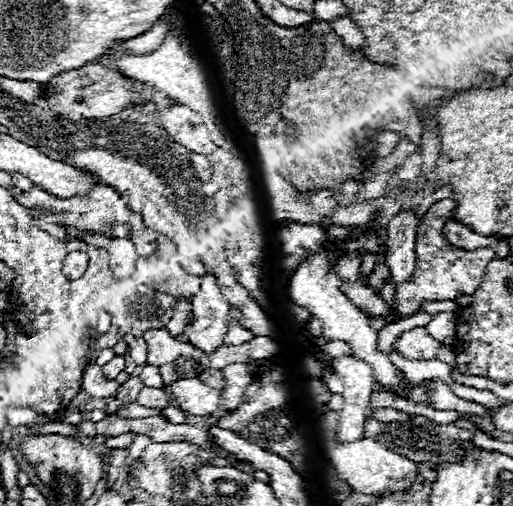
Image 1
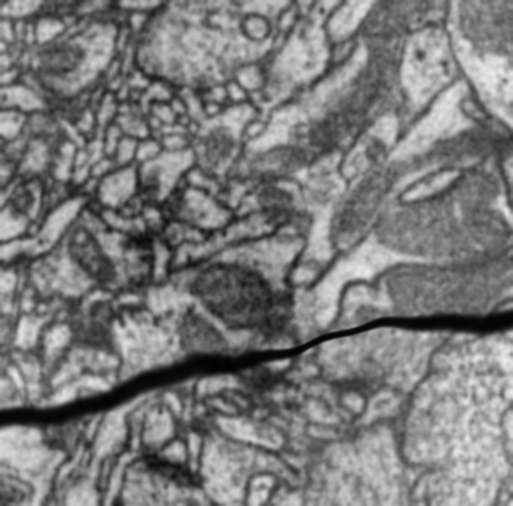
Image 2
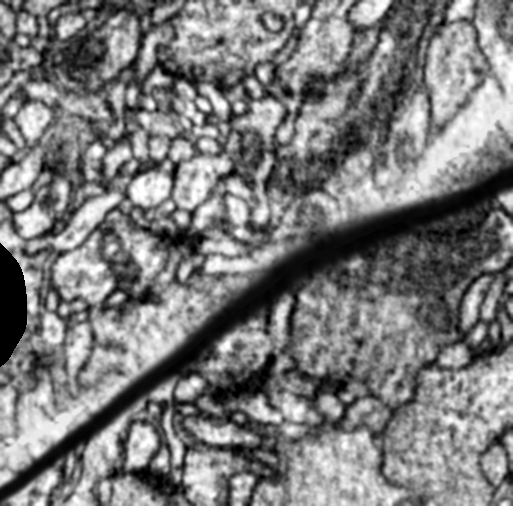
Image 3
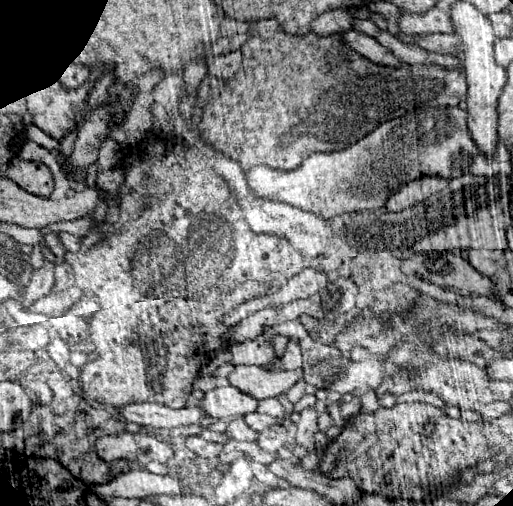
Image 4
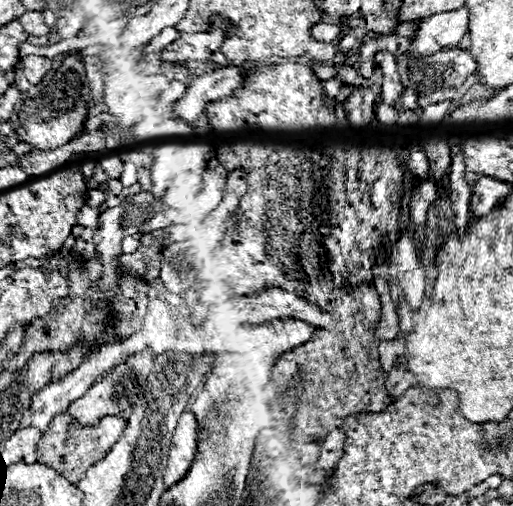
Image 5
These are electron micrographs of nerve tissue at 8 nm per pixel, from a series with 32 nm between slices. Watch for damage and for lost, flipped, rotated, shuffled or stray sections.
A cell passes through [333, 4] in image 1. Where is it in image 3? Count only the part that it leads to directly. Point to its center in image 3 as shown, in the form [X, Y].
[474, 338]

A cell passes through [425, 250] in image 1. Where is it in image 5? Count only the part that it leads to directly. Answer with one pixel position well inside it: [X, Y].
[488, 154]

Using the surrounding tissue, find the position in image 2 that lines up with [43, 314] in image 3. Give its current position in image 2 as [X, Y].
[18, 318]

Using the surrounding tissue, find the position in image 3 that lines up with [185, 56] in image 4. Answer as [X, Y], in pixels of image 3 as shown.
[330, 424]

